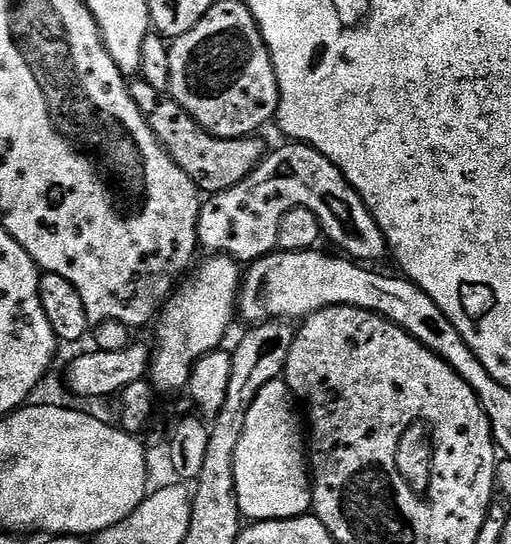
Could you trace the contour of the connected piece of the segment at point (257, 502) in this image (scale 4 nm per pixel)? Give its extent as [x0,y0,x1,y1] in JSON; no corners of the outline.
[234,379,312,522]

